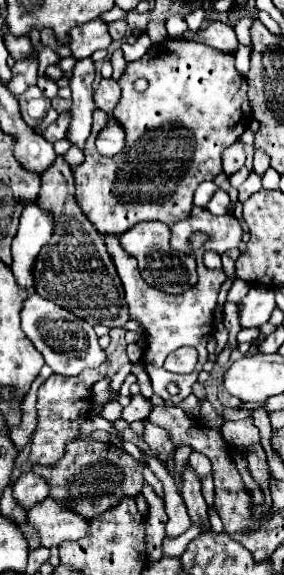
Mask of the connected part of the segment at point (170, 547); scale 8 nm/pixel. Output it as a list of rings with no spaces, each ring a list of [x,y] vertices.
[[[192,525],[183,535],[175,537],[175,539],[167,539],[163,541],[163,555],[165,557],[179,557],[185,551],[191,540],[204,532],[201,525]]]

